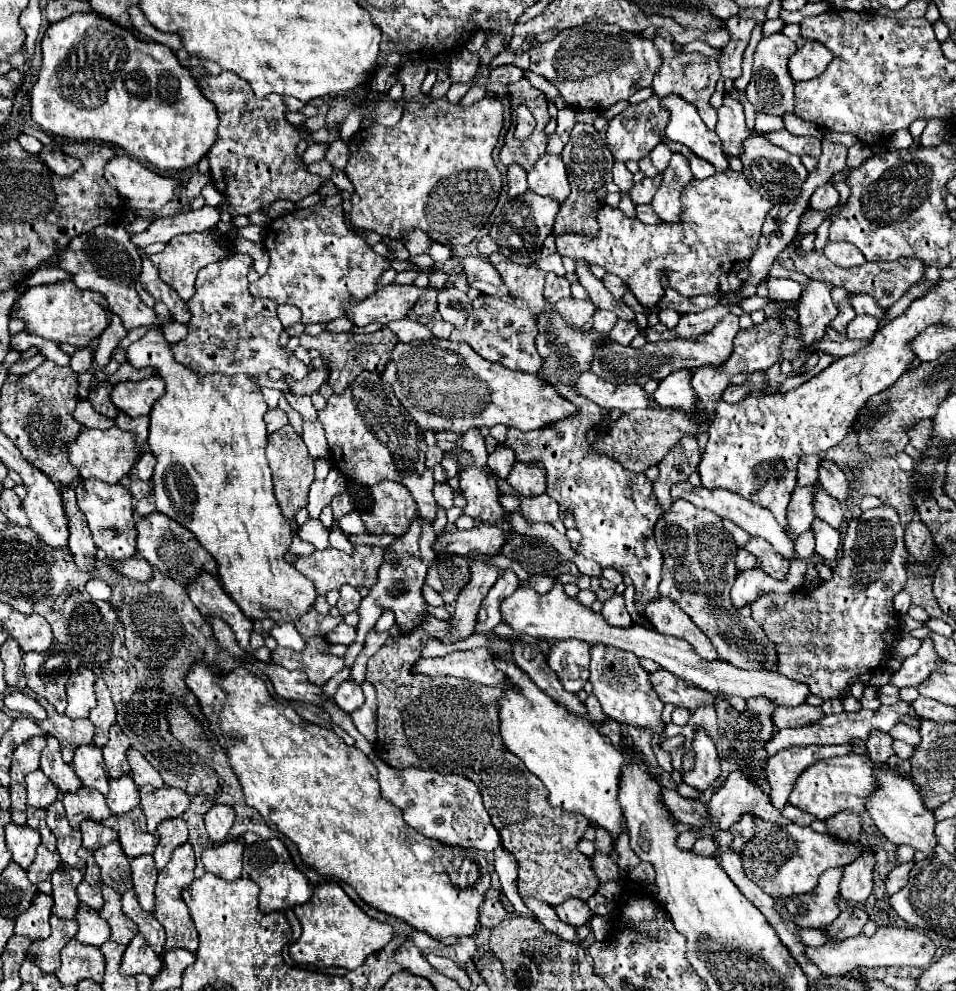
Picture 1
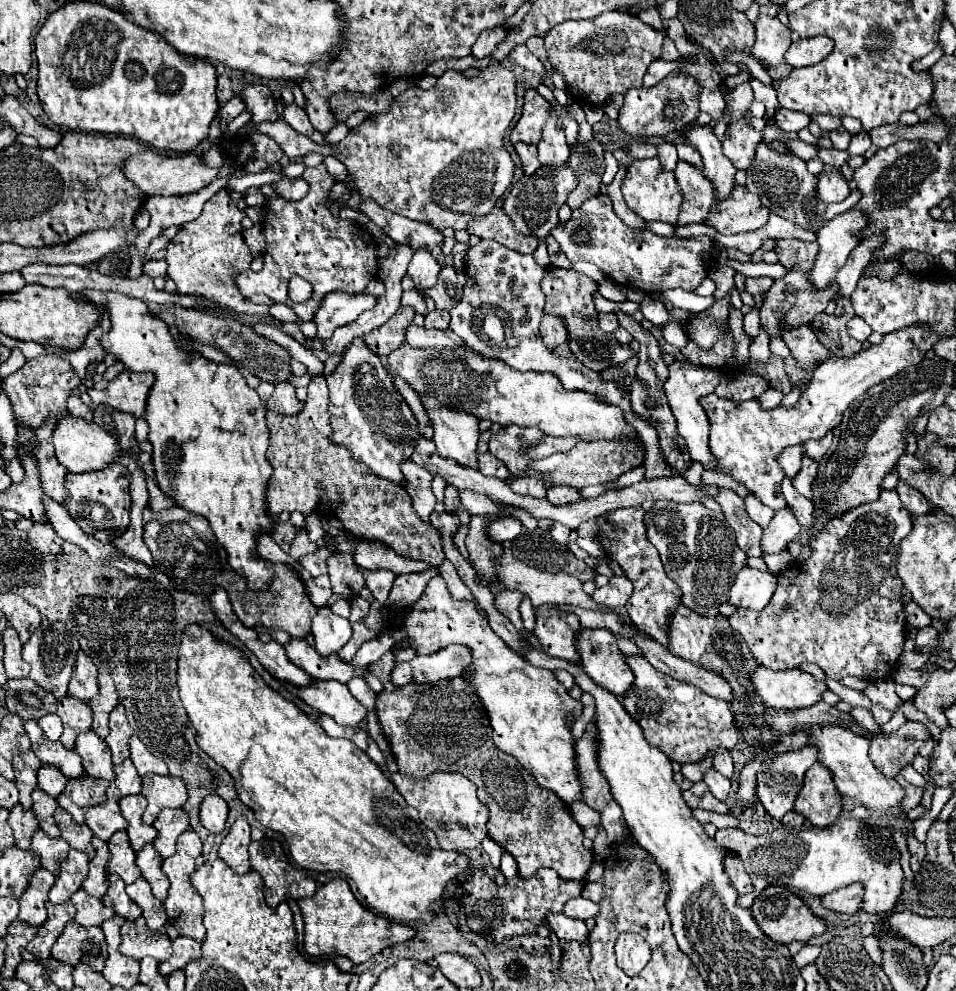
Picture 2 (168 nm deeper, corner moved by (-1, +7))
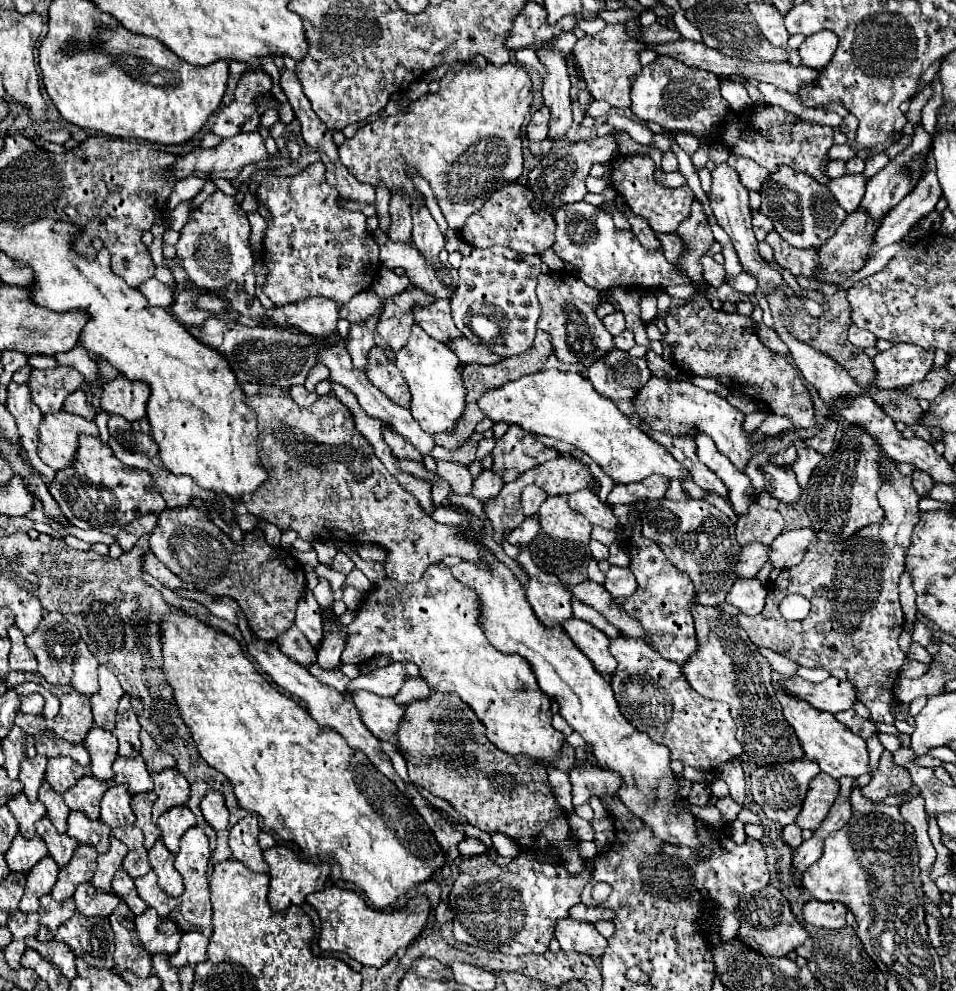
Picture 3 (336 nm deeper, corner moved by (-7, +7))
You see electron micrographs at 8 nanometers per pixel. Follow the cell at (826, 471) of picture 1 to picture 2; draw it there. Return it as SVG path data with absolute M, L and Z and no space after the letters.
M827 434L827 436L821 438L821 440L807 440L807 442L803 444L805 454L807 454L809 458L813 458L815 462L821 462L821 458L825 456L825 452L827 452L829 446L831 446L831 434Z

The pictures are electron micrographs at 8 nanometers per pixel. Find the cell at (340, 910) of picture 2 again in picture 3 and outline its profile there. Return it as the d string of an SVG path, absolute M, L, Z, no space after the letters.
M329 886L323 892L309 894L305 902L311 904L321 918L319 948L323 952L347 952L363 966L375 968L381 968L389 958L395 956L399 948L407 948L423 932L431 910L427 898L423 896L409 900L407 908L403 908L401 912L371 910L355 890L337 886Z

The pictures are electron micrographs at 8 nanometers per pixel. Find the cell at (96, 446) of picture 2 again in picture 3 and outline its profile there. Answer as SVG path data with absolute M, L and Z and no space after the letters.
M65 410L57 414L43 416L39 426L39 456L53 470L63 470L71 466L75 450L79 448L79 434L99 436L99 428L95 422L79 418L75 414L67 414Z

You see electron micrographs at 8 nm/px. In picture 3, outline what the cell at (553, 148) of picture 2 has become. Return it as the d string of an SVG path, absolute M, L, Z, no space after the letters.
M549 40L543 42L543 46L537 50L537 56L549 70L549 76L543 80L543 100L545 106L551 110L549 140L557 142L567 134L567 130L573 124L571 98L569 98L571 82L567 74L567 64L559 52L549 50Z

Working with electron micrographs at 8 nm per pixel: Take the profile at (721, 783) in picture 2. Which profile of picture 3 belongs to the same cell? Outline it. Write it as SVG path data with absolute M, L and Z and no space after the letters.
M723 796L723 798L717 798L717 802L715 802L715 806L721 810L721 814L723 814L723 818L727 820L727 822L733 822L735 818L737 818L737 812L741 810L741 806L731 798L731 796Z

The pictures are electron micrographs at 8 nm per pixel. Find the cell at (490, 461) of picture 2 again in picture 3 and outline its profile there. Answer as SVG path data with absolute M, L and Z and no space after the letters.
M483 470L483 474L473 482L473 496L481 502L487 502L491 496L497 496L503 488L503 478L499 478L493 470Z

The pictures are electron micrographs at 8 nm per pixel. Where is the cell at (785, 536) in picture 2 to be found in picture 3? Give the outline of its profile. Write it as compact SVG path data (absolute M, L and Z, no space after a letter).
M761 542L743 546L743 552L741 552L739 564L737 564L737 576L753 578L763 568L763 564L769 560L771 550L773 548L769 544L761 544Z

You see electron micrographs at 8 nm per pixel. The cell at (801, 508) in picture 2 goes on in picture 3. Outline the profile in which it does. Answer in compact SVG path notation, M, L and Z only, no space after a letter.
M765 462L763 470L775 478L775 486L769 490L769 494L785 504L795 506L801 498L801 486L797 484L795 472L789 466L775 466L771 462Z

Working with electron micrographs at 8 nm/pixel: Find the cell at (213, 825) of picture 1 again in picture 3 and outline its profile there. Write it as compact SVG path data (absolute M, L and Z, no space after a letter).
M209 792L203 800L201 800L201 812L207 820L207 824L213 830L225 830L229 824L229 810L225 806L225 798L221 792Z

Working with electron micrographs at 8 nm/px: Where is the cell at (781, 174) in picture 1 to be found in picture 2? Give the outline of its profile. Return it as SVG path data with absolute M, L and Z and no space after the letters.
M761 142L757 146L753 166L747 170L747 188L761 198L769 212L797 224L803 230L811 230L817 234L817 230L825 224L825 210L817 210L823 208L823 202L817 196L817 176L807 170L807 164L801 158L777 154L775 150L769 150L767 142Z

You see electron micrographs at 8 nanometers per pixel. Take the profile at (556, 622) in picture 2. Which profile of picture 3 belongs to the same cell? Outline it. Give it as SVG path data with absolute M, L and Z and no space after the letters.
M521 546L521 554L517 556L517 562L525 566L525 570L529 572L531 580L525 592L539 622L551 628L551 626L561 626L565 620L573 618L571 594L563 590L563 584L559 582L557 576L547 574L533 564L527 546Z

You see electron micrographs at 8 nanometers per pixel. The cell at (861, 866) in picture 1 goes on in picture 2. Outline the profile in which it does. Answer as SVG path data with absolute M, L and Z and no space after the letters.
M845 886L841 890L835 890L821 898L821 904L827 910L841 912L841 914L855 914L859 910L859 904L863 900L863 886Z

